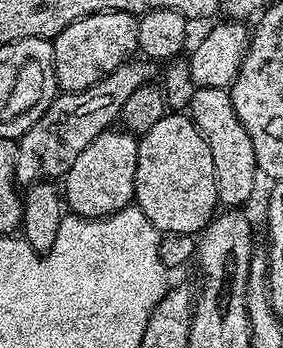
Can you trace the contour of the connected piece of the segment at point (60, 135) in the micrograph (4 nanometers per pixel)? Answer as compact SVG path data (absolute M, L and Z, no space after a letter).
M129 60L110 72L98 84L85 90L57 93L56 99L42 112L42 120L30 128L16 142L16 181L21 187L33 186L35 182L63 179L70 164L78 160L90 140L109 129L119 119L130 92L149 85L153 67L147 61Z

